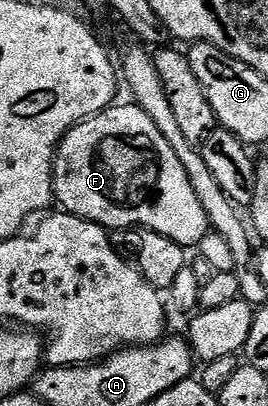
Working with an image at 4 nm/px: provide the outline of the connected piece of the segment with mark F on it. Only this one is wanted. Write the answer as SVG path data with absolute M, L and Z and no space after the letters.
M112 104L102 113L80 121L63 136L55 152L54 200L58 204L60 201L66 212L89 219L108 231L148 229L157 235L165 235L165 239L173 239L178 245L198 246L200 239L209 232L208 219L180 159L141 106L119 104Z

